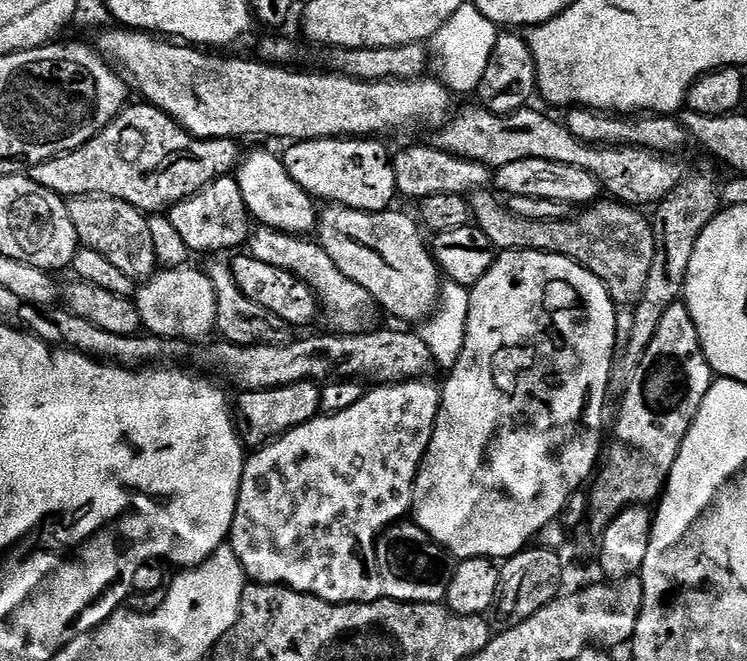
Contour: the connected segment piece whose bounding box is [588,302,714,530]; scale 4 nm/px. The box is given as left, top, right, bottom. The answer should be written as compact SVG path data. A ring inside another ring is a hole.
M672 304L670 310L662 314L662 322L658 322L658 331L655 332L650 346L646 346L646 354L642 354L638 370L634 370L623 396L619 397L620 409L616 412L612 441L609 444L607 441L603 449L602 463L591 481L592 488L590 484L588 492L590 520L592 516L592 524L596 530L603 530L623 508L651 505L663 492L664 482L678 458L678 450L702 406L702 398L706 398L706 390L710 390L713 379L712 367L706 362L704 351L700 348L698 330L690 318L687 304Z

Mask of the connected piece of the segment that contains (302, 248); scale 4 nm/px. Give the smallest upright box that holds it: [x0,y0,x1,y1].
[249,225,378,335]

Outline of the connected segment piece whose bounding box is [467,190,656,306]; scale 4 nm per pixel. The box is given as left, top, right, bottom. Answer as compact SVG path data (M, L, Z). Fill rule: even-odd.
M481 190L467 197L475 227L490 238L493 249L500 252L553 252L578 262L610 294L618 306L634 306L646 284L650 262L654 262L654 234L647 215L627 204L611 198L600 198L587 205L575 216L569 214L563 220L539 220L518 218L509 212L508 205L495 191Z

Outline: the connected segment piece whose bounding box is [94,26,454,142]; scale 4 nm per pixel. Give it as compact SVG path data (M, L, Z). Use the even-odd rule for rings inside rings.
M123 26L99 33L94 47L118 73L129 89L141 92L143 99L178 122L200 140L236 140L240 136L277 136L283 142L327 140L329 138L384 138L387 132L404 132L419 124L430 130L441 128L453 115L453 93L439 79L355 80L330 70L291 72L288 66L266 64L259 58L235 60L228 54L213 54L196 46L169 42L164 38Z

